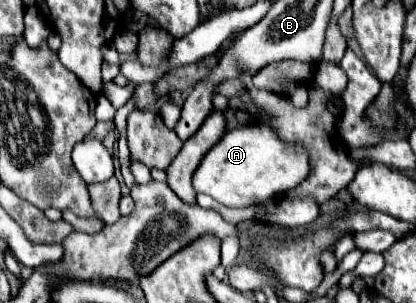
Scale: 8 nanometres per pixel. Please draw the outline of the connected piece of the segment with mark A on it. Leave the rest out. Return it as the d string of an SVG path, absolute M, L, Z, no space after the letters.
M239 125L209 149L193 175L193 187L197 193L207 193L227 207L251 207L297 187L307 173L309 159L303 149L283 145L269 125Z

